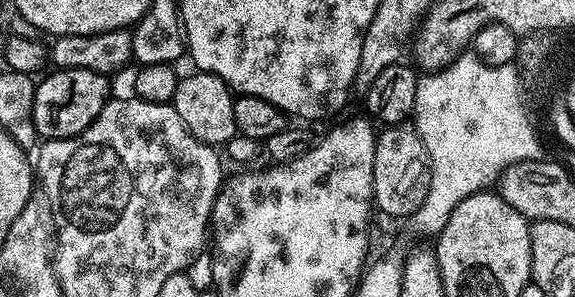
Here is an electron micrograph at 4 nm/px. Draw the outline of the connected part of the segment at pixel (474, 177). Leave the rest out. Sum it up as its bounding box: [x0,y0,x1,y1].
[409,53,543,240]

